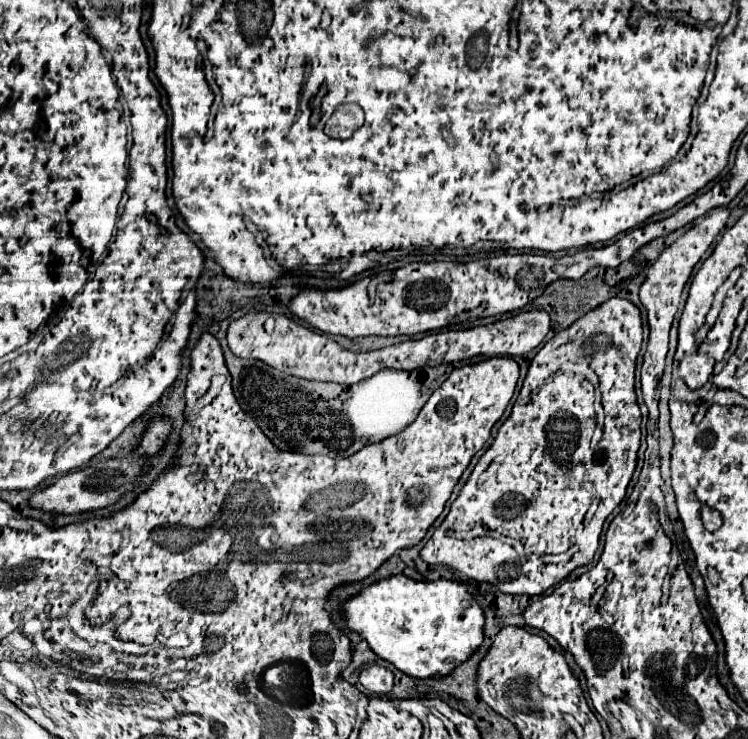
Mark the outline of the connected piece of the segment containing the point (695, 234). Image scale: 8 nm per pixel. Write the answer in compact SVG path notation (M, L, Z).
M716 207L710 213L706 213L704 217L696 219L694 225L682 237L678 237L672 245L664 247L660 251L658 259L650 265L648 277L640 287L640 301L648 311L648 325L650 325L648 343L668 343L668 331L670 331L672 319L678 311L682 289L684 289L686 281L690 279L694 265L702 259L702 255L706 253L706 249L710 247L714 237L726 229L726 221L728 221L730 213L732 213L730 207Z

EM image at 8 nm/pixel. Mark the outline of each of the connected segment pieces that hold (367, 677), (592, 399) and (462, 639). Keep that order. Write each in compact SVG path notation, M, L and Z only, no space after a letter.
M368 665L360 673L360 683L376 695L388 695L394 687L394 673L390 669L378 667L378 665Z
M612 297L612 299L604 301L594 311L588 311L584 317L580 317L574 325L558 331L552 339L546 341L546 345L530 361L528 375L524 379L522 391L520 391L520 395L518 395L518 399L512 407L510 417L502 423L502 427L498 429L498 435L494 437L492 445L486 449L486 453L476 463L470 479L462 487L458 499L452 503L446 519L436 527L434 535L426 541L426 545L422 549L426 563L448 565L448 567L468 575L474 581L508 583L508 585L504 585L504 591L512 593L512 595L540 595L546 589L550 589L552 585L560 583L576 567L592 561L592 557L598 549L598 539L600 539L602 525L604 525L606 517L622 501L622 497L626 495L626 487L628 487L630 477L632 477L634 467L636 467L636 453L638 453L638 447L640 447L642 415L640 415L640 408L636 403L636 393L634 393L634 367L636 367L636 357L640 353L640 345L642 345L640 309L634 303L630 303L628 299L620 299L620 297Z
M392 575L344 601L344 621L384 661L410 677L442 677L472 655L482 643L484 613L472 595L456 581L416 581Z

